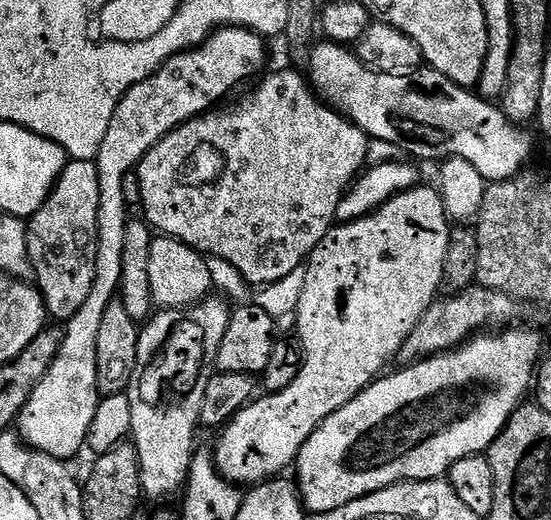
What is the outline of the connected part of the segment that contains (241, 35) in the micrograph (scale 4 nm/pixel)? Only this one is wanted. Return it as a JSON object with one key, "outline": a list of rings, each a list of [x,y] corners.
{"outline":[[[218,28],[198,47],[171,56],[157,72],[126,90],[118,102],[114,118],[110,118],[110,130],[106,130],[106,138],[102,138],[102,146],[94,161],[98,170],[98,242],[94,286],[82,310],[67,320],[62,346],[50,370],[46,370],[46,378],[38,382],[34,394],[30,394],[18,417],[18,435],[34,451],[68,462],[71,456],[79,454],[80,448],[82,452],[88,443],[90,422],[94,422],[94,410],[98,410],[102,399],[98,390],[98,329],[106,314],[106,306],[117,299],[122,278],[122,249],[130,219],[124,183],[128,176],[130,180],[130,173],[140,167],[140,159],[158,142],[162,142],[162,138],[187,120],[195,120],[219,105],[219,100],[227,92],[234,91],[243,80],[256,75],[259,77],[265,71],[264,63],[268,60],[268,48],[264,44],[267,44],[265,37],[250,28]]]}

